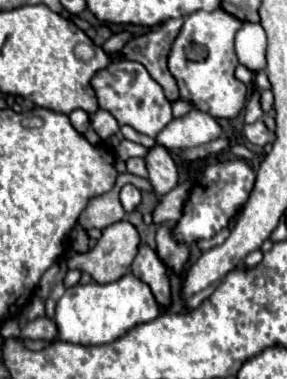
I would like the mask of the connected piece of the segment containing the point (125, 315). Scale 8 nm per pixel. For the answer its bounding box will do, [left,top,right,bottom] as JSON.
[54,273,160,345]

